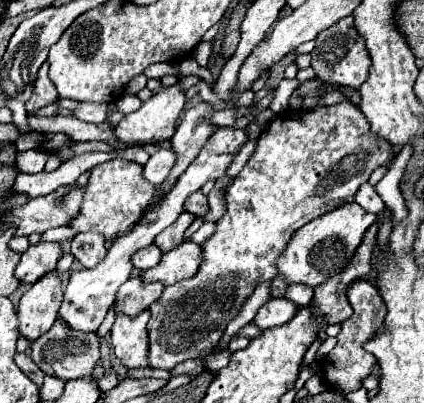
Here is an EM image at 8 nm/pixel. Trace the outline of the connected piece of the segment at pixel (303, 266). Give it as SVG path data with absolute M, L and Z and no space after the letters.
M350 202L304 224L292 234L286 248L276 260L278 278L282 278L286 284L304 284L304 286L316 288L324 280L332 278L332 274L338 274L340 270L344 270L352 254L356 252L358 244L362 242L364 232L374 220L376 220L376 214L366 212L356 202Z

